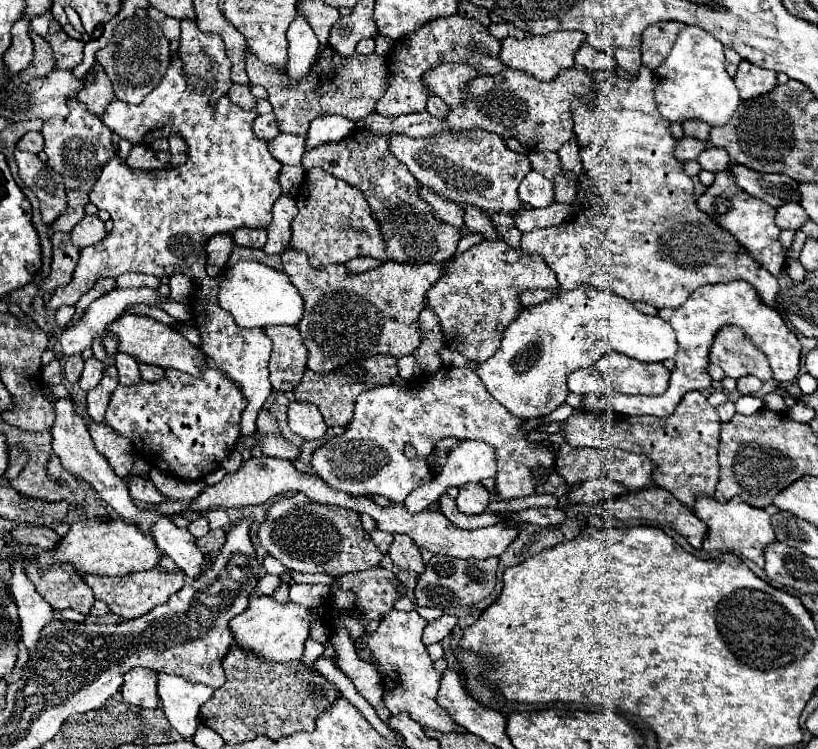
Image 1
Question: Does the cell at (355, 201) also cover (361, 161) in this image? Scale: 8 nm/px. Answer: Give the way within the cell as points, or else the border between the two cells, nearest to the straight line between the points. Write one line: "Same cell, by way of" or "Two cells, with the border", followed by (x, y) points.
Two cells, with the border (306, 171), (321, 167), (329, 172), (329, 174), (358, 188), (369, 203), (373, 216), (381, 225), (381, 232), (383, 233), (386, 247)

